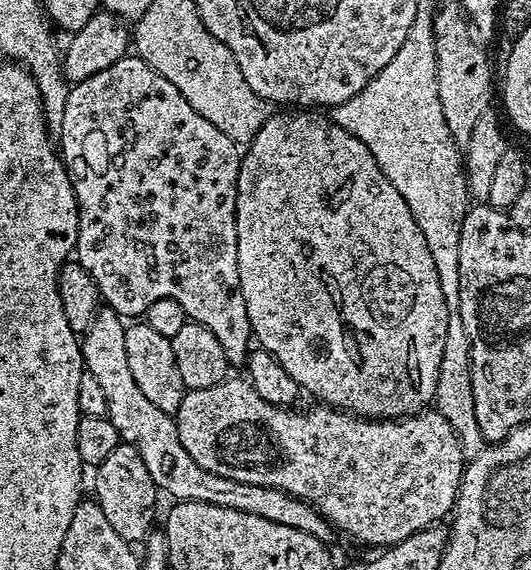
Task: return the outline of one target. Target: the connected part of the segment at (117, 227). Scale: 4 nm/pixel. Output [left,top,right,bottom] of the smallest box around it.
[61,55,253,366]

